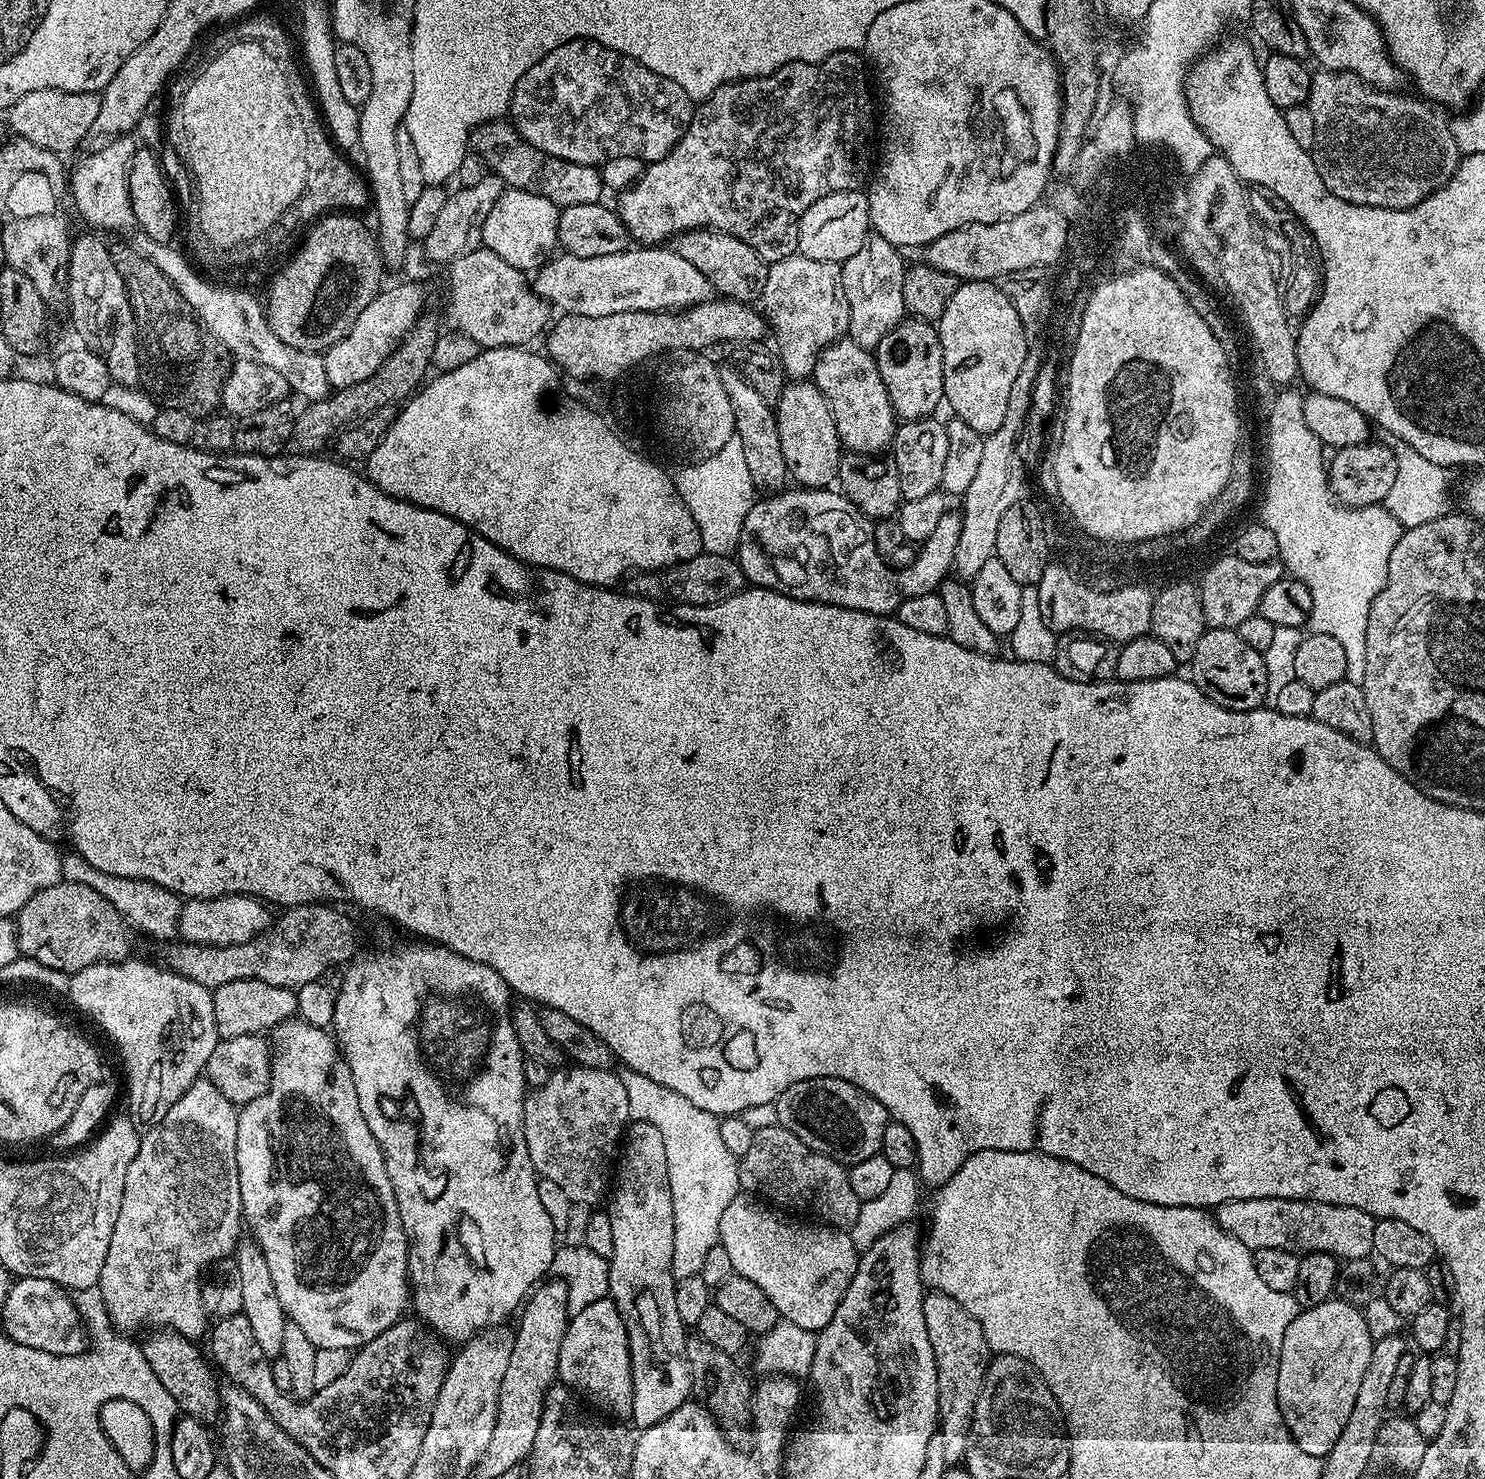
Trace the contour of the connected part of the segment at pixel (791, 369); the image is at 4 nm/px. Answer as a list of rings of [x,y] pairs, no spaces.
[[[793,254],[768,264],[766,286],[762,286],[758,304],[766,317],[771,335],[772,332],[776,335],[776,344],[780,347],[778,359],[784,367],[785,377],[793,381],[811,377],[820,357],[820,351],[831,346],[835,340],[843,340],[848,336],[850,306],[846,298],[846,290],[842,290],[842,267],[834,262],[814,262],[814,258]]]

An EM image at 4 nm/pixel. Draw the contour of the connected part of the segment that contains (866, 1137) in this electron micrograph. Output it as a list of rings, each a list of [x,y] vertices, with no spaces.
[[[819,1076],[794,1082],[775,1103],[781,1128],[802,1138],[810,1150],[826,1154],[845,1166],[877,1155],[882,1146],[882,1134],[886,1134],[890,1122],[886,1106],[882,1106],[878,1098],[842,1078]]]

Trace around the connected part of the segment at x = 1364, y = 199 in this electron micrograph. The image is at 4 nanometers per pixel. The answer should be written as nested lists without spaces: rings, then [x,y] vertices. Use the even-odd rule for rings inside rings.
[[[1320,70],[1313,75],[1307,106],[1310,114],[1314,114],[1314,159],[1322,182],[1333,196],[1358,206],[1413,208],[1431,192],[1438,191],[1456,172],[1462,153],[1449,121],[1444,121],[1431,103],[1415,95],[1400,94],[1396,90],[1373,88],[1351,74]]]

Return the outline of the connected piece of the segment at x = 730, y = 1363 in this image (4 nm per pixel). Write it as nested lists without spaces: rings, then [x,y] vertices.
[[[699,1334],[689,1335],[686,1362],[690,1366],[692,1396],[703,1401],[725,1433],[742,1431],[744,1423],[749,1423],[750,1409],[754,1404],[754,1380],[736,1365],[737,1361],[733,1357],[718,1350],[718,1346],[710,1346],[710,1342],[703,1340]]]

